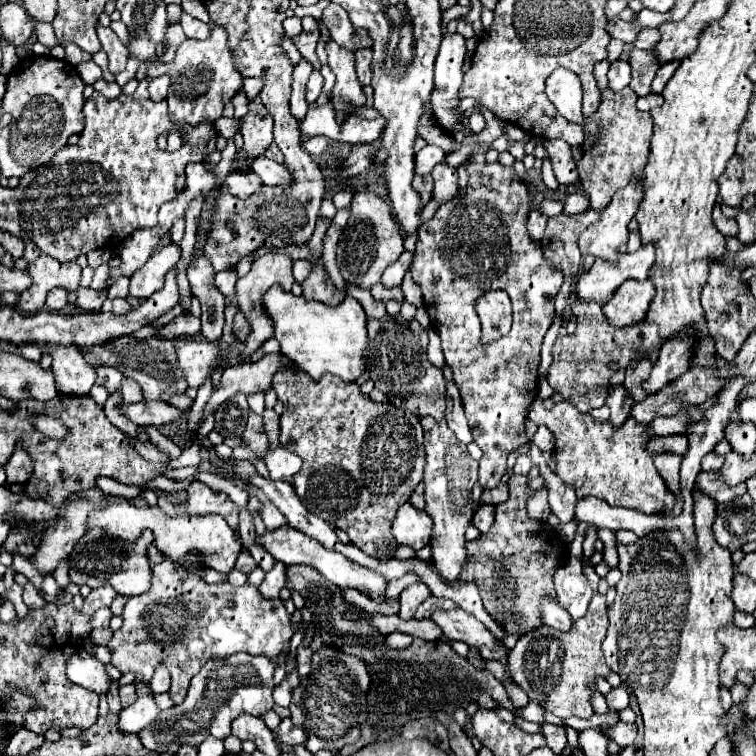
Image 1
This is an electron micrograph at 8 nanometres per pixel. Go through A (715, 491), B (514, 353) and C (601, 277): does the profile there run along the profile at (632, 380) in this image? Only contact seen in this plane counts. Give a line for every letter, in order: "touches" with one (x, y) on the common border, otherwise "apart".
A: apart
B: apart
C: apart

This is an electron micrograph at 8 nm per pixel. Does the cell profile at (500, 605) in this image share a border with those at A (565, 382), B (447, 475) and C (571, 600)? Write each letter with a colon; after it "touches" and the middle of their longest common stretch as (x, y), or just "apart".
A: apart
B: touches (464, 561)
C: touches (556, 569)

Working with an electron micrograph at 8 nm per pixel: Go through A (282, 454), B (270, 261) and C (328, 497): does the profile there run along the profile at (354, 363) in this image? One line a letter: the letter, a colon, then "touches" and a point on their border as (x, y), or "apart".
A: apart
B: touches (263, 307)
C: touches (323, 376)

